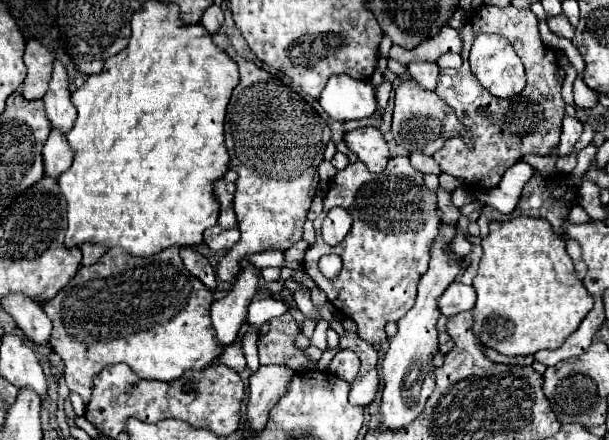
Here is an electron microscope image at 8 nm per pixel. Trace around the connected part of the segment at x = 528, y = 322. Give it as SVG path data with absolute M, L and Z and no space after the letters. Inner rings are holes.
M517 216L503 224L489 224L489 236L483 238L481 246L483 256L473 280L473 288L477 292L477 302L471 310L473 334L487 348L493 348L505 356L529 356L545 348L559 348L565 338L577 330L585 314L593 308L591 294L573 274L573 262L565 252L565 240L553 234L547 220Z

